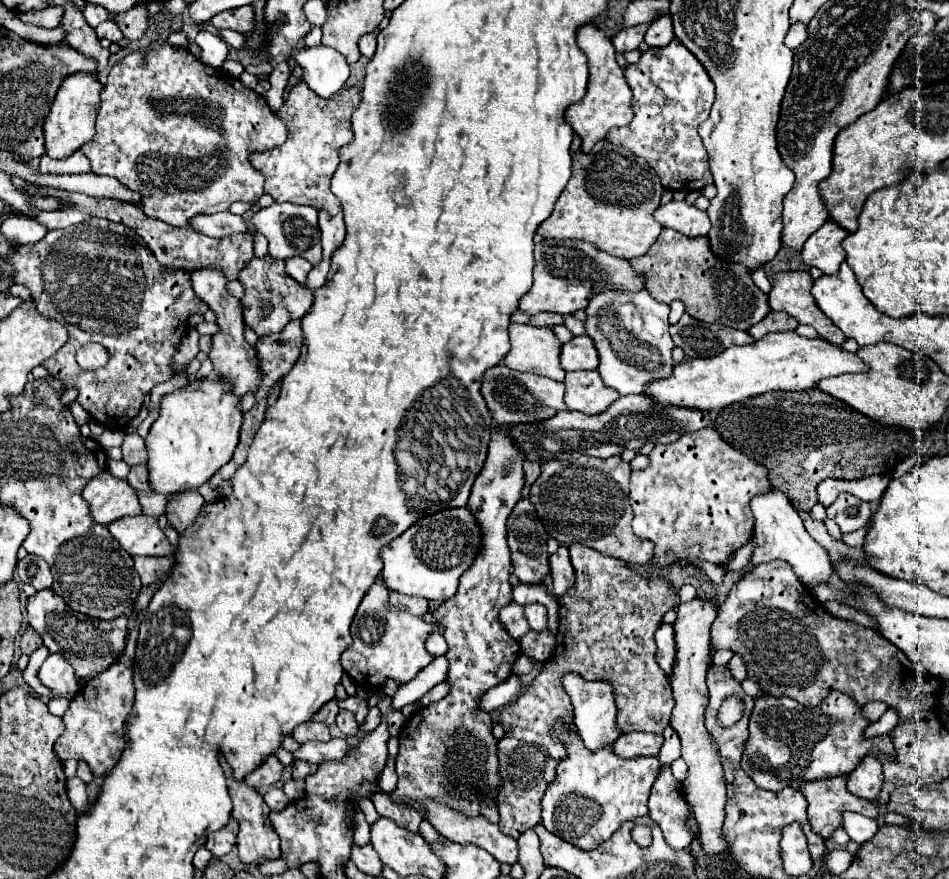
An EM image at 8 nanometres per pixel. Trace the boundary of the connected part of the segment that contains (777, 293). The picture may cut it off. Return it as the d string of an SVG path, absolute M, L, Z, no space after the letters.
M781 271L773 277L769 305L773 311L785 311L799 323L815 327L825 341L841 345L847 337L819 311L811 295L811 285L813 279L807 271Z

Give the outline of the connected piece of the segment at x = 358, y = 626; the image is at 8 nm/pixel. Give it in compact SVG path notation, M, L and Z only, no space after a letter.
M373 583L353 617L353 643L343 651L341 665L359 687L367 687L371 691L379 689L389 677L403 685L433 661L433 657L425 651L425 639L431 631L433 625L425 623L421 617L403 613L389 605L387 587L381 583Z

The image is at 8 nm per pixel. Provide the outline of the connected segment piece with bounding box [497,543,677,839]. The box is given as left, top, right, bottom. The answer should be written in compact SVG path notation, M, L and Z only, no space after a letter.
M581 543L569 547L571 563L575 569L575 585L559 597L559 631L557 631L557 645L551 659L545 661L543 671L533 679L527 691L507 705L501 711L501 725L505 727L505 737L499 741L499 775L503 777L503 789L499 793L499 829L503 835L517 839L525 829L535 827L541 821L541 797L545 795L547 787L555 781L557 765L567 757L567 749L563 743L555 741L551 735L557 721L573 725L573 703L567 691L561 685L561 677L567 673L585 675L587 681L607 681L615 689L615 703L617 703L617 729L621 733L629 731L651 731L663 733L669 725L671 711L675 705L671 685L667 675L655 663L655 639L653 633L661 625L663 615L675 605L677 589L663 577L649 579L629 567L627 561L603 555L595 549L589 549Z

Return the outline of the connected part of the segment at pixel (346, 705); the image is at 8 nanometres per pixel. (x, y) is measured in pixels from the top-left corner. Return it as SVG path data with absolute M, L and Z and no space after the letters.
M353 695L353 697L347 697L347 699L339 701L339 707L343 707L343 709L349 709L349 711L355 715L357 723L363 723L363 719L365 719L365 715L367 715L367 701L359 699L357 695Z

